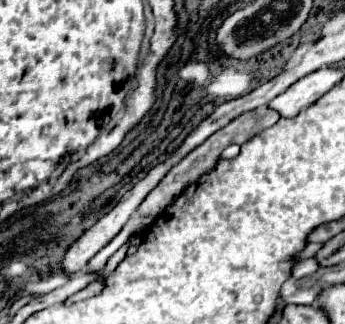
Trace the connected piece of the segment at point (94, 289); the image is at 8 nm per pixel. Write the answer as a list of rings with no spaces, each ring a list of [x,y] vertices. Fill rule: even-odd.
[[[94,281],[88,284],[84,289],[76,293],[75,295],[71,296],[69,299],[66,300],[67,305],[71,305],[77,301],[94,297],[100,293],[104,289],[104,285],[100,281]]]

